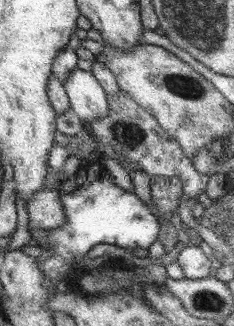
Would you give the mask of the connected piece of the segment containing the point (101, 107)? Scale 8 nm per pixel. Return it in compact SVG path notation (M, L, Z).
M74 69L62 81L70 99L70 108L87 124L105 117L108 108L107 93L97 78L83 69Z

